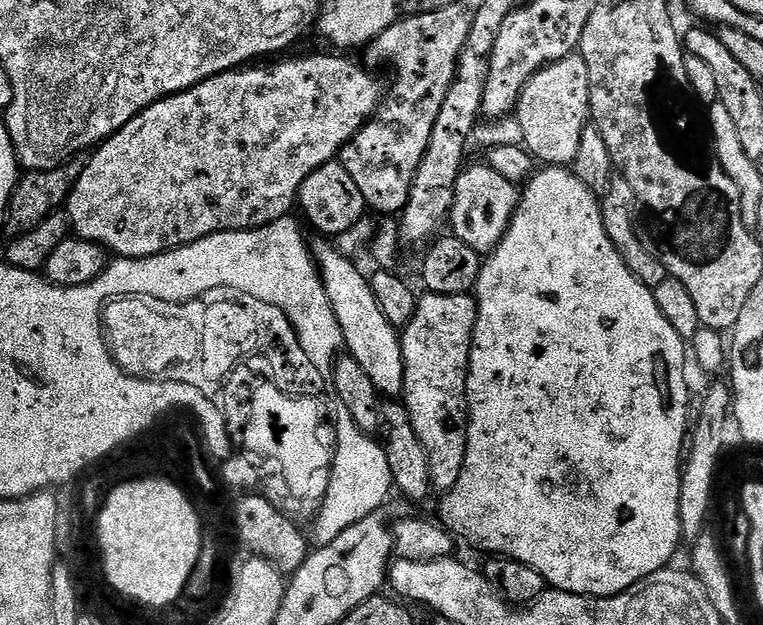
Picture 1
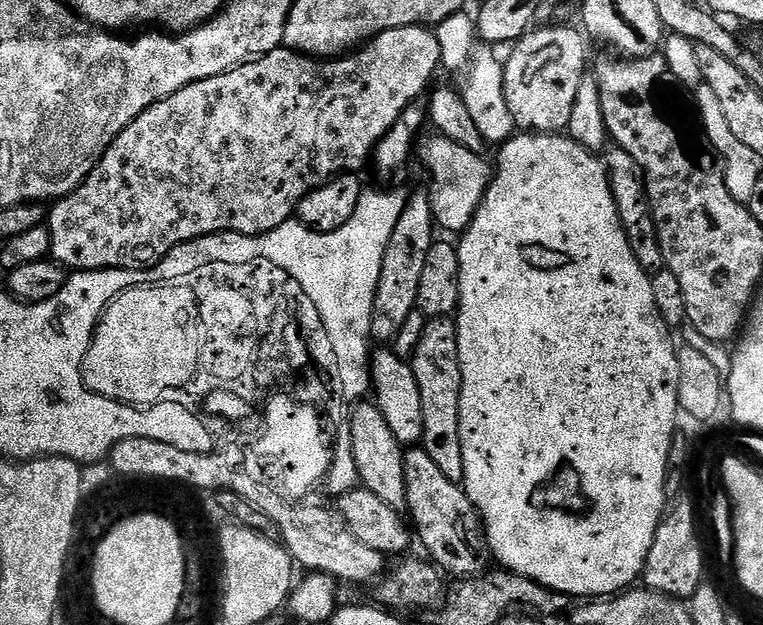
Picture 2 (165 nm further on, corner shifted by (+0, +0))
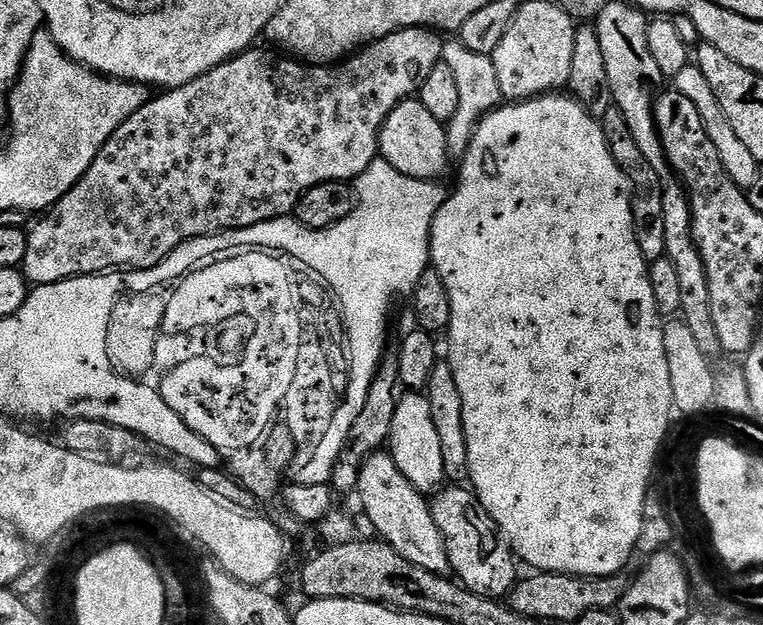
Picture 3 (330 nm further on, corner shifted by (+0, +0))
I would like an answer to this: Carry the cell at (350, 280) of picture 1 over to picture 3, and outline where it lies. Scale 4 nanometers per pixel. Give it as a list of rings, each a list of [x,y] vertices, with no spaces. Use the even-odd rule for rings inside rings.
[[[408,390],[401,395],[398,410],[394,410],[394,423],[390,425],[386,451],[394,458],[394,466],[402,470],[410,486],[425,494],[435,494],[445,487],[442,446],[438,439],[438,429],[434,426],[434,413],[423,391]]]

